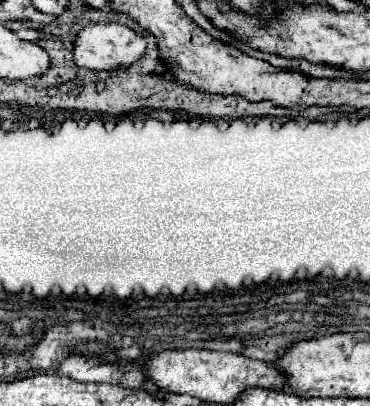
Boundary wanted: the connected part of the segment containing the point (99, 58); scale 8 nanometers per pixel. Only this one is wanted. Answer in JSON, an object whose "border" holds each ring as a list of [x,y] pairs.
{"border":[[[89,23],[81,29],[73,41],[73,61],[79,67],[93,71],[113,71],[121,65],[131,65],[145,53],[145,37],[119,23]]]}

